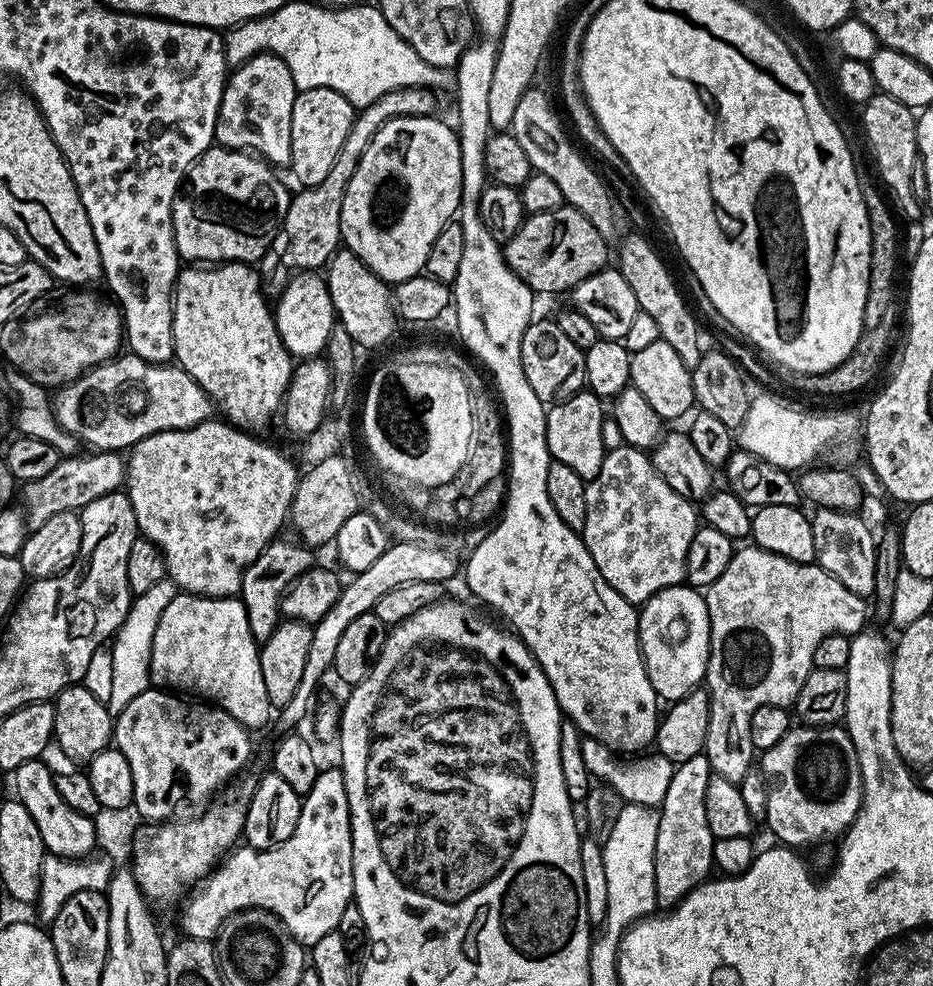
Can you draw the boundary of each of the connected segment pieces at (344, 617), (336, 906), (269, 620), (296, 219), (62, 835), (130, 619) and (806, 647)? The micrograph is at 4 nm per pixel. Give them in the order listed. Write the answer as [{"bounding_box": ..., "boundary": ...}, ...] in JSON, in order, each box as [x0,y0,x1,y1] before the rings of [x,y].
[{"bounding_box":[279,539,458,730],"boundary":[[[415,539],[389,543],[387,550],[371,566],[366,566],[366,570],[355,573],[351,577],[352,581],[349,584],[347,581],[341,587],[338,602],[334,602],[334,606],[312,628],[310,650],[306,654],[306,666],[302,670],[302,679],[298,681],[298,687],[294,690],[294,698],[290,698],[290,702],[279,713],[280,724],[284,730],[299,729],[296,727],[299,726],[300,720],[309,719],[314,708],[312,695],[315,694],[316,687],[323,682],[324,675],[332,672],[334,653],[338,651],[338,641],[341,640],[346,626],[354,622],[354,618],[373,611],[378,598],[382,598],[386,590],[394,590],[394,586],[402,586],[406,582],[434,582],[443,585],[444,580],[450,579],[455,574],[458,560],[451,552],[432,548],[427,542],[416,543]]]},{"bounding_box":[180,767,354,946],"boundary":[[[325,767],[318,774],[312,789],[302,797],[298,826],[294,826],[294,834],[286,842],[263,850],[237,847],[221,859],[196,891],[187,897],[188,905],[180,916],[183,935],[194,940],[211,941],[226,918],[243,908],[261,908],[274,914],[305,946],[337,931],[342,912],[354,900],[352,819],[339,767]]]},{"bounding_box":[238,538,314,642],"boundary":[[[277,538],[270,541],[262,554],[258,554],[258,558],[254,558],[254,562],[250,562],[250,566],[246,566],[242,574],[238,598],[246,606],[246,622],[250,622],[250,634],[257,642],[263,642],[270,638],[270,634],[274,634],[274,630],[282,622],[280,599],[284,597],[292,581],[314,564],[313,549],[299,539],[291,539]]]},{"bounding_box":[279,88,437,270],"boundary":[[[395,88],[353,115],[350,134],[346,134],[346,142],[342,142],[342,150],[338,150],[338,158],[334,158],[330,174],[314,186],[301,187],[286,210],[279,235],[280,260],[286,267],[291,270],[320,270],[327,265],[342,244],[342,198],[346,198],[346,186],[350,186],[350,178],[354,178],[354,170],[358,170],[358,162],[366,146],[370,146],[380,127],[394,118],[433,115],[437,111],[436,96],[437,93],[430,88]]]},{"bounding_box":[10,759,97,857],"boundary":[[[43,759],[22,762],[22,766],[18,766],[10,773],[10,780],[16,787],[15,799],[20,800],[22,806],[26,806],[26,810],[30,810],[30,818],[34,818],[35,824],[38,825],[45,849],[51,855],[87,857],[91,853],[88,851],[97,847],[93,817],[78,814],[78,810],[74,810],[70,806],[66,806],[66,802],[62,802],[62,794],[58,794],[56,789],[53,769],[48,769],[44,763]]]},{"bounding_box":[107,578,178,718],"boundary":[[[165,578],[154,583],[144,594],[135,597],[132,605],[128,607],[126,618],[120,624],[110,647],[114,658],[114,678],[110,698],[107,700],[108,712],[113,718],[119,716],[138,694],[142,694],[152,684],[152,672],[150,670],[150,654],[154,634],[158,630],[158,622],[162,614],[170,606],[170,602],[178,595],[178,589],[171,580]]]},{"bounding_box":[702,546,870,785],"boundary":[[[749,546],[749,548],[737,547],[733,551],[730,558],[730,566],[726,566],[726,570],[722,574],[722,578],[718,578],[718,582],[714,582],[706,589],[706,597],[708,601],[710,632],[709,660],[704,680],[706,681],[706,691],[708,693],[708,701],[710,702],[710,718],[708,719],[708,729],[706,730],[702,755],[710,762],[715,775],[740,785],[742,778],[746,778],[746,774],[753,771],[754,768],[754,764],[752,764],[754,749],[750,742],[750,718],[754,718],[754,710],[758,710],[758,706],[782,706],[783,708],[788,708],[795,705],[798,698],[798,690],[802,690],[802,682],[806,682],[806,674],[813,669],[812,659],[814,658],[814,649],[818,646],[818,642],[822,642],[822,638],[826,638],[835,632],[853,637],[856,633],[865,631],[867,624],[864,623],[870,620],[870,608],[866,603],[865,597],[854,594],[854,590],[846,590],[846,586],[842,586],[842,582],[838,582],[838,578],[826,574],[826,570],[822,570],[819,564],[815,562],[811,564],[794,562],[790,558],[782,558],[782,554],[774,554],[770,550],[755,546]]]}]

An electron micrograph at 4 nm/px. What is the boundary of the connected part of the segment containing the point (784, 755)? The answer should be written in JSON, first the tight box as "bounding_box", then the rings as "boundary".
{"bounding_box":[762,726,864,846],"boundary":[[[796,726],[788,731],[786,738],[778,742],[769,752],[763,753],[762,771],[768,784],[768,801],[766,802],[766,825],[784,846],[796,844],[816,844],[820,839],[828,840],[831,836],[839,837],[847,832],[856,820],[860,803],[864,800],[862,774],[858,766],[858,754],[847,728],[833,726],[830,728],[810,728]]]}

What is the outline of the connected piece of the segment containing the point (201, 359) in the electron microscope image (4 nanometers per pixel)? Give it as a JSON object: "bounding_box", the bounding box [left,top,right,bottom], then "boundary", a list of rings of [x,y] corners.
{"bounding_box":[172,262,294,430],"boundary":[[[235,262],[205,268],[184,266],[176,278],[176,293],[172,296],[175,363],[188,372],[198,386],[202,386],[219,415],[241,430],[264,428],[275,416],[277,419],[294,367],[294,357],[286,350],[276,329],[273,309],[264,301],[256,270],[251,264]]]}

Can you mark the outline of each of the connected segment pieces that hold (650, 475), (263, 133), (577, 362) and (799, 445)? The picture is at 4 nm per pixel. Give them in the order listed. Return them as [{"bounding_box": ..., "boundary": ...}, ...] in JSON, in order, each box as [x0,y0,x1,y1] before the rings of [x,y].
[{"bounding_box":[582,447,698,606],"boundary":[[[619,447],[605,455],[602,470],[598,470],[593,480],[587,481],[586,526],[582,539],[602,578],[606,578],[606,582],[626,598],[626,602],[641,606],[656,592],[685,583],[686,554],[698,527],[698,508],[693,501],[666,486],[666,478],[658,474],[647,451]]]},{"bounding_box":[215,52,297,170],"boundary":[[[269,52],[250,58],[245,64],[237,64],[227,77],[222,102],[216,119],[215,143],[221,148],[235,148],[253,154],[259,154],[269,164],[284,170],[292,163],[290,146],[290,122],[294,118],[294,102],[297,94],[296,83],[290,74],[290,66]]]},{"bounding_box":[520,319,585,406],"boundary":[[[533,319],[522,334],[520,357],[522,358],[522,370],[526,374],[526,382],[530,382],[534,394],[538,394],[538,398],[546,406],[570,398],[585,387],[584,349],[574,346],[574,342],[566,338],[566,333],[560,329],[555,319]]]},{"bounding_box":[738,396,858,470],"boundary":[[[752,396],[746,422],[738,430],[738,444],[743,451],[754,454],[779,468],[803,470],[827,444],[848,436],[858,428],[858,416],[852,412],[803,412],[792,404],[784,404],[780,396]]]}]

